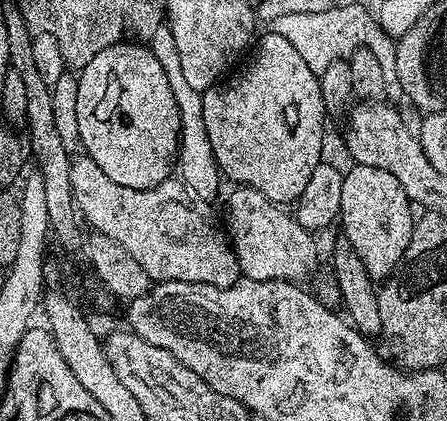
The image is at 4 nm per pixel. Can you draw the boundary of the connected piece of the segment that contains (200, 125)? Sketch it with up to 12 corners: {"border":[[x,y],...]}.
{"border":[[167,24],[150,40],[180,113],[179,181],[215,203],[222,175]]}

